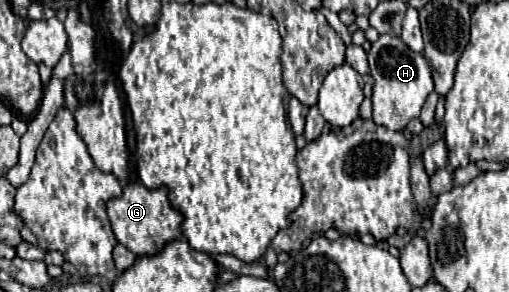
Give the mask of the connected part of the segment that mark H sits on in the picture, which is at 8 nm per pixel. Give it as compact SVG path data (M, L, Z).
M380 34L368 52L368 62L370 76L374 78L372 120L378 126L386 126L390 130L404 130L412 118L420 116L420 108L426 96L434 90L428 60L422 54L412 52L398 36Z

